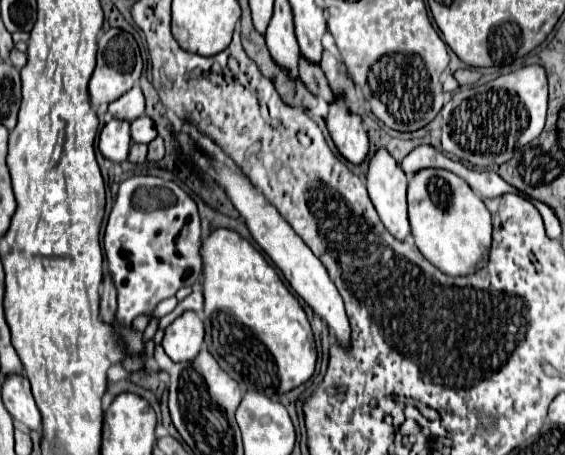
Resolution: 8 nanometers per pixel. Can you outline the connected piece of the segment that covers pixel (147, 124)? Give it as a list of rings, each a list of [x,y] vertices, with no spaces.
[[[139,116],[133,124],[131,124],[131,138],[133,142],[141,142],[141,144],[149,144],[151,140],[155,140],[157,136],[157,130],[155,130],[155,124],[149,116]]]

